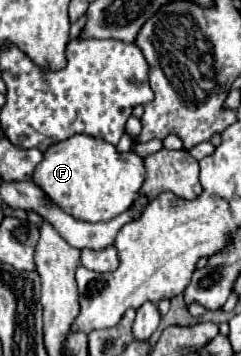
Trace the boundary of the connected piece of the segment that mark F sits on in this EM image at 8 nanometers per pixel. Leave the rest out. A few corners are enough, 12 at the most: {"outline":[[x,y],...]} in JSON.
{"outline":[[73,135],[33,181],[71,217],[97,223],[135,203],[145,165]]}

